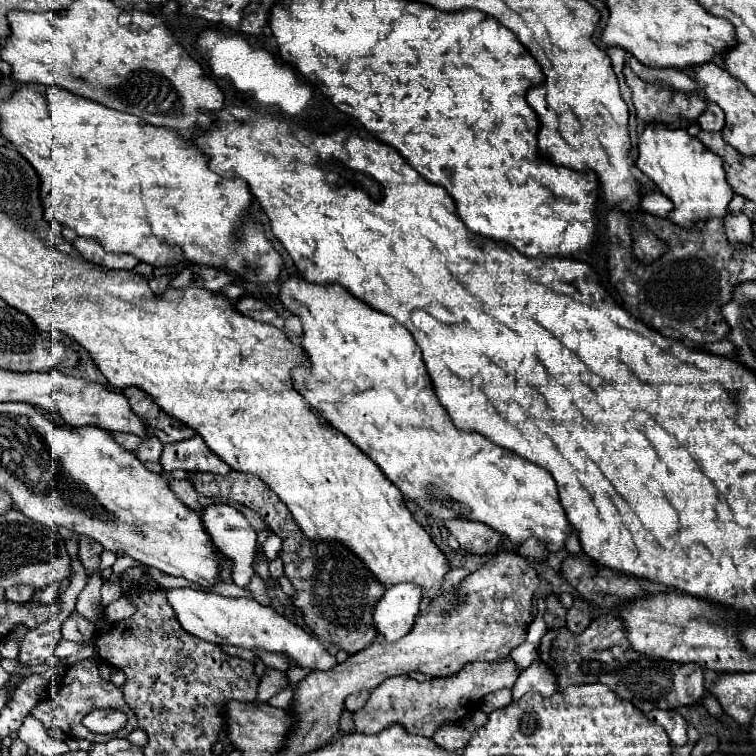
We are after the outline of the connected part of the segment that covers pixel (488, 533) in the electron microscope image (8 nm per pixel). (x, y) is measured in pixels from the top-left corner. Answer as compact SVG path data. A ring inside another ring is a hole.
M451 519L451 521L445 521L445 525L457 537L459 545L469 553L489 555L499 547L501 533L497 533L485 523L469 521L469 519Z

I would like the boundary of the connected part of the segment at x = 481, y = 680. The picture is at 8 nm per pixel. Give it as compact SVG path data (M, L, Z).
M511 657L499 659L493 663L469 663L461 671L449 677L435 677L427 683L419 683L415 679L407 677L389 677L381 685L377 685L363 709L355 713L355 729L357 733L375 735L387 729L389 725L397 723L411 735L421 737L433 737L439 725L443 723L457 723L463 717L481 707L481 701L487 693L495 693L505 687L513 687L519 677L517 665Z

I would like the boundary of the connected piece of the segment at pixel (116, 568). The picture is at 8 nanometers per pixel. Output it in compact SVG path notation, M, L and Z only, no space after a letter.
M117 553L116 562L113 565L113 576L115 578L120 578L120 575L123 575L123 571L126 571L131 567L137 567L137 565L141 564L131 559L131 557L129 557L125 553Z

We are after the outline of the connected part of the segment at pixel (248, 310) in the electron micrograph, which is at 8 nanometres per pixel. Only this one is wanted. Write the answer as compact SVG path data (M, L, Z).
M241 297L239 301L235 301L235 309L245 315L245 317L253 317L255 321L261 323L269 323L277 317L277 313L263 301L255 299L255 297Z

